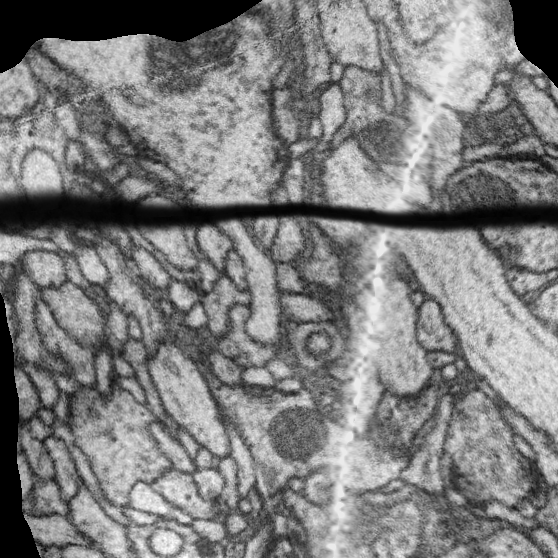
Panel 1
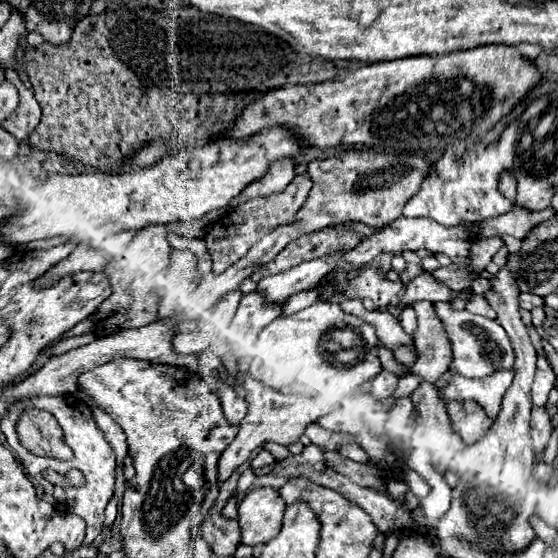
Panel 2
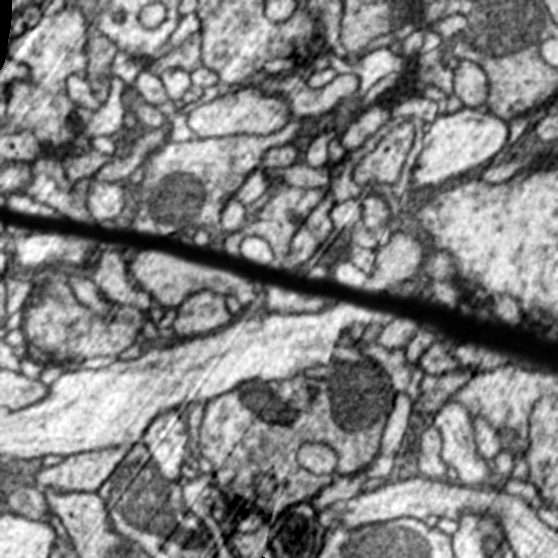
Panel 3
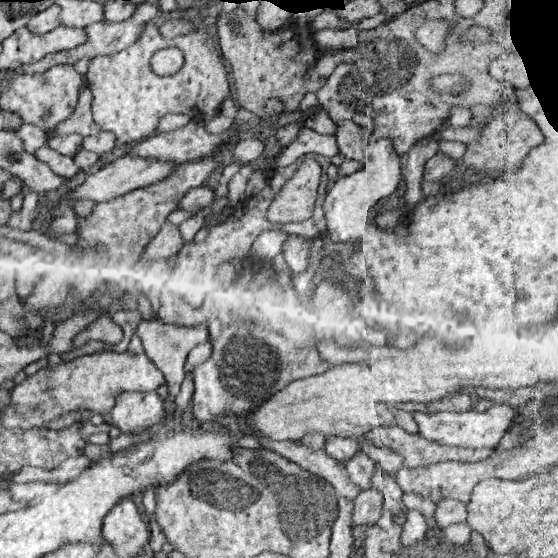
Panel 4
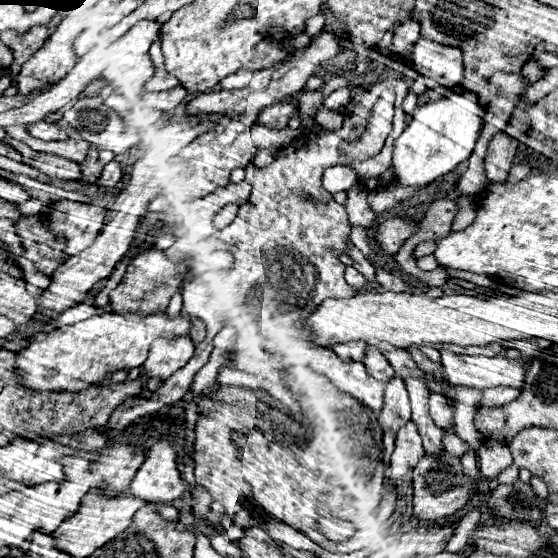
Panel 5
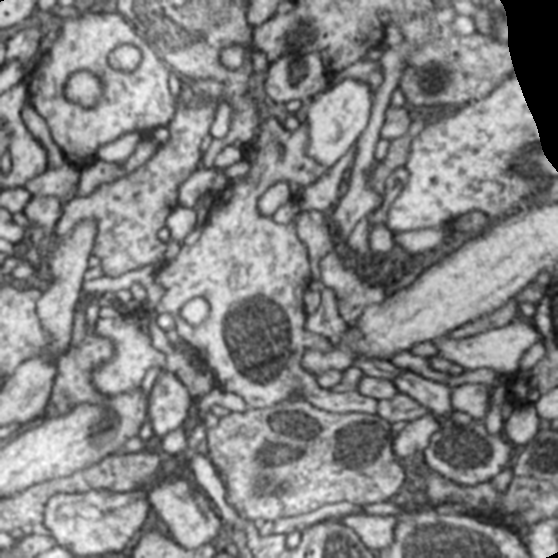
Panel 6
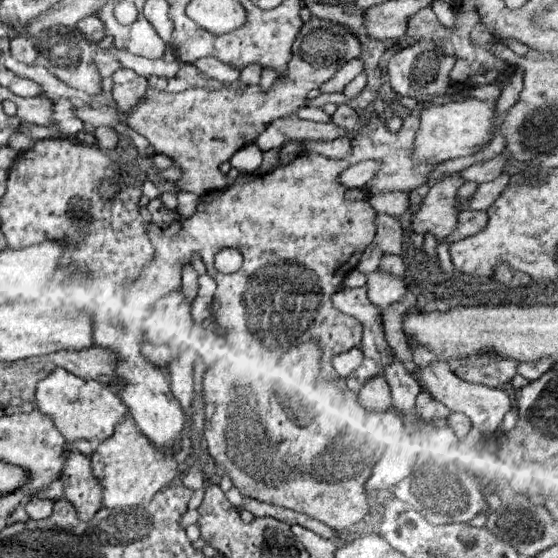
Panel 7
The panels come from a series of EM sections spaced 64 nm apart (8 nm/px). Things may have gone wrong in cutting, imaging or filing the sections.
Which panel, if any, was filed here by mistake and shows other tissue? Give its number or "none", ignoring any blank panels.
2

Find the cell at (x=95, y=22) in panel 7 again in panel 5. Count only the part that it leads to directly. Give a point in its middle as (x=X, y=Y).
(x=97, y=89)

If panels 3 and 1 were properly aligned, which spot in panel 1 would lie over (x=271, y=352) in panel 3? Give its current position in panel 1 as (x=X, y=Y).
(x=444, y=245)

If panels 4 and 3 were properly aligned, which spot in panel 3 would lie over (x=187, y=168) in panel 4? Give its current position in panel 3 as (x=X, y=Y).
(x=284, y=120)

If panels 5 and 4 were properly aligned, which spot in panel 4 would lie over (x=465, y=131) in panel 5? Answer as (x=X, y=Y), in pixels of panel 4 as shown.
(x=392, y=164)

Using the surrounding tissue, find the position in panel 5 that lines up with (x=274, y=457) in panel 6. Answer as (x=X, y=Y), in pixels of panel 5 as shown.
(x=261, y=412)

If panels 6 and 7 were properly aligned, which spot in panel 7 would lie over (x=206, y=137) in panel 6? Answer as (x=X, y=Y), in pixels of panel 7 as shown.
(x=310, y=89)

